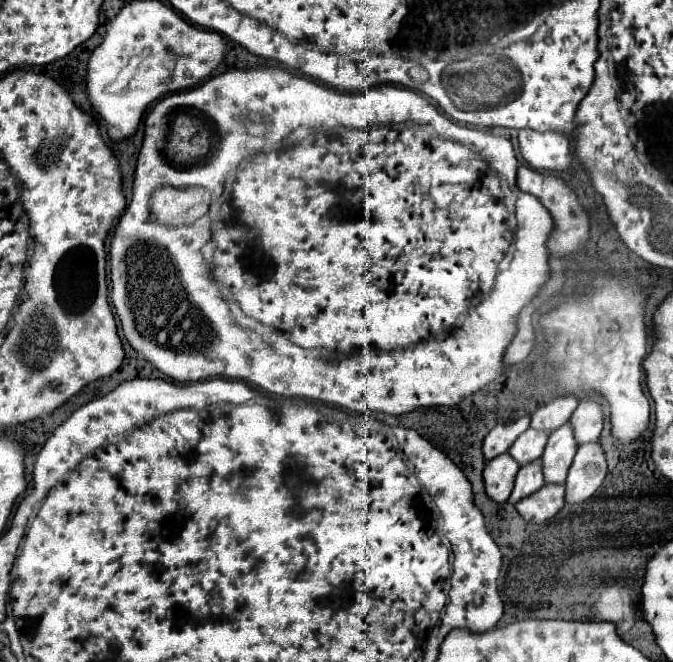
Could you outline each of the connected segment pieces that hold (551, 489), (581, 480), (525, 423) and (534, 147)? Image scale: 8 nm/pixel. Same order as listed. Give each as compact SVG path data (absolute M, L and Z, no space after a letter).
M544 484L534 496L526 496L516 504L524 520L544 522L558 514L564 506L564 484Z
M600 442L582 444L566 478L566 502L578 504L588 500L606 476L606 454Z
M520 416L518 420L506 422L506 424L496 424L484 438L482 452L486 460L492 460L494 456L504 454L528 426L530 426L530 416Z
M520 130L520 152L524 160L536 170L566 170L572 162L570 140L558 132Z

